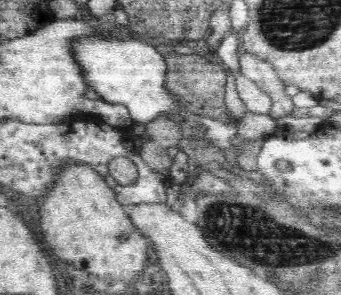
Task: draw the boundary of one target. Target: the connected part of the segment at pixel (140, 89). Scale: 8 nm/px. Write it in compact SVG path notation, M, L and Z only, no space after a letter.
M85 36L75 38L72 56L80 67L88 87L107 103L127 106L132 121L139 127L161 115L180 115L179 104L165 89L166 61L155 46L135 38L109 38L109 36Z

